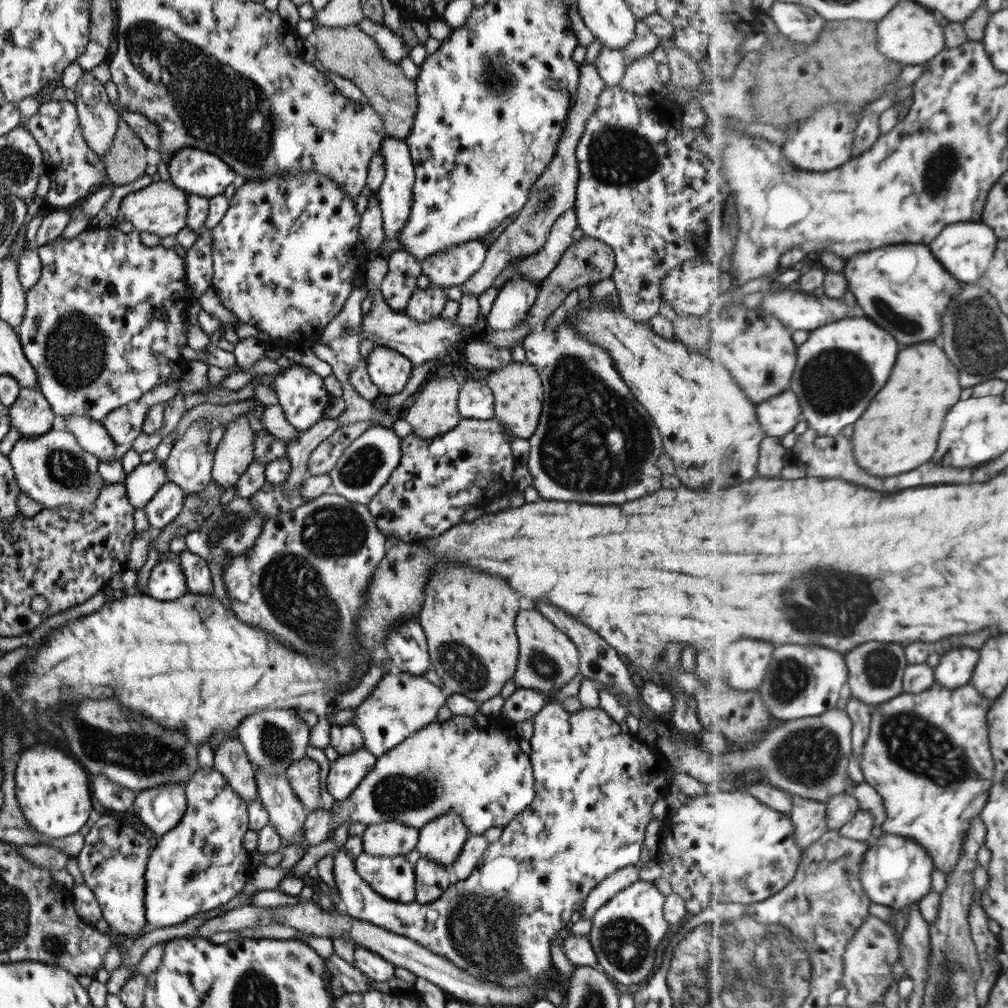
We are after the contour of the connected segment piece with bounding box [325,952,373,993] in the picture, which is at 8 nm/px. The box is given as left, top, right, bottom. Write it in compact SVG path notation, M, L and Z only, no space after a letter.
M334 952L325 960L329 968L333 984L340 985L346 993L363 993L373 990L371 978L368 978L360 969L344 961Z

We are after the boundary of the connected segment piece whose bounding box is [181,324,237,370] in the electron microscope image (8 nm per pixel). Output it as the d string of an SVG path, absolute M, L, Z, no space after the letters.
M221 324L216 332L209 335L210 340L208 346L206 346L204 350L195 351L188 346L182 347L182 358L186 359L189 363L197 360L208 366L218 366L218 368L230 368L230 370L232 370L232 367L237 363L234 353L218 347L219 338L221 336L224 337L226 328L227 327Z

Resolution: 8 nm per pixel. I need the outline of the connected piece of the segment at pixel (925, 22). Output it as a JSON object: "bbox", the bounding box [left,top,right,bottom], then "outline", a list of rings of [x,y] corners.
{"bbox":[879,2,947,65],"outline":[[[904,2],[896,12],[882,20],[879,28],[880,50],[890,60],[907,65],[927,64],[947,48],[947,27],[942,26],[936,14],[919,2]]]}

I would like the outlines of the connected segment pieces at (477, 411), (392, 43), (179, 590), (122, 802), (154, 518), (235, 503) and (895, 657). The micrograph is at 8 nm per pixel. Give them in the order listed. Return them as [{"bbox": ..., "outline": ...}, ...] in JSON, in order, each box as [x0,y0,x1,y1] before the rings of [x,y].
[{"bbox":[457,379,495,420],"outline":[[[470,379],[461,386],[457,407],[464,419],[488,420],[495,416],[494,397],[486,382]]]},{"bbox":[357,17,408,63],"outline":[[[364,17],[357,27],[366,34],[369,34],[375,41],[379,42],[379,47],[383,55],[390,61],[398,63],[404,57],[408,56],[406,43],[402,37],[396,36],[390,29],[382,23],[372,22]]]},{"bbox":[147,559,188,602],"outline":[[[167,559],[158,562],[152,568],[147,586],[147,594],[162,602],[178,600],[188,592],[186,577],[181,566]]]},{"bbox":[90,775,137,812],"outline":[[[93,775],[90,779],[94,800],[100,802],[100,808],[126,812],[133,806],[137,791],[113,783],[106,775]]]},{"bbox":[143,481,186,531],"outline":[[[166,481],[150,499],[143,512],[153,531],[159,531],[170,524],[182,510],[186,494],[176,484]]]},{"bbox":[185,496,263,570],"outline":[[[235,496],[224,509],[214,509],[202,526],[185,536],[187,549],[205,558],[207,562],[218,563],[223,570],[232,557],[246,555],[245,553],[255,545],[263,524],[263,518],[249,503],[249,499]]]},{"bbox":[847,642,910,706],"outline":[[[886,642],[863,644],[847,655],[847,662],[851,670],[848,693],[871,706],[887,703],[905,692],[905,673],[910,666],[905,645]]]}]

